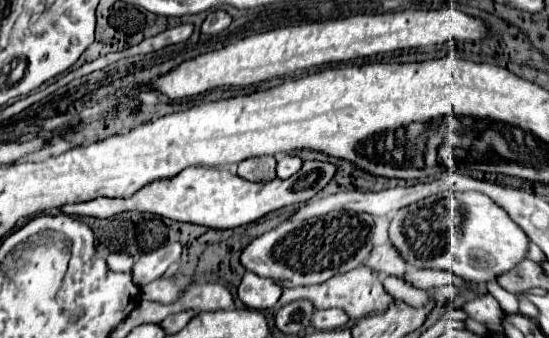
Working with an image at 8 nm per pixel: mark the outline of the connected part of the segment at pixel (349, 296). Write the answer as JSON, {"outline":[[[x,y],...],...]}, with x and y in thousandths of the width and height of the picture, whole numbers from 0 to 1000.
{"outline":[[[656,787],[656,793],[638,799],[630,811],[616,811],[579,846],[550,846],[550,852],[517,858],[503,911],[517,905],[521,893],[536,893],[536,888],[565,888],[572,899],[572,911],[619,911],[638,935],[638,947],[656,947],[663,935],[699,923],[714,893],[714,882],[703,870],[689,811],[678,805],[670,787]]]}

